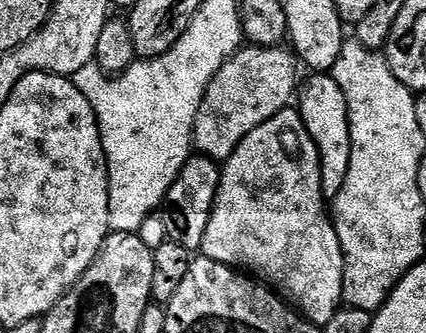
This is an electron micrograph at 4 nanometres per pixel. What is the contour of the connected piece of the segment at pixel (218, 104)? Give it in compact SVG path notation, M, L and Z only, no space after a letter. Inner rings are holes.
M248 45L240 49L215 73L215 79L205 92L195 121L194 149L216 160L230 158L249 132L277 112L288 109L290 102L287 101L297 94L295 66L296 55L287 48Z

